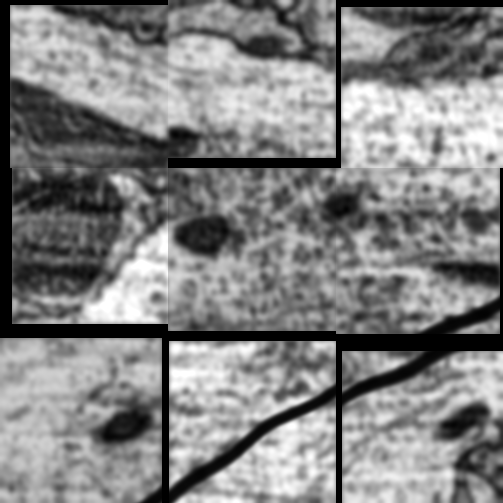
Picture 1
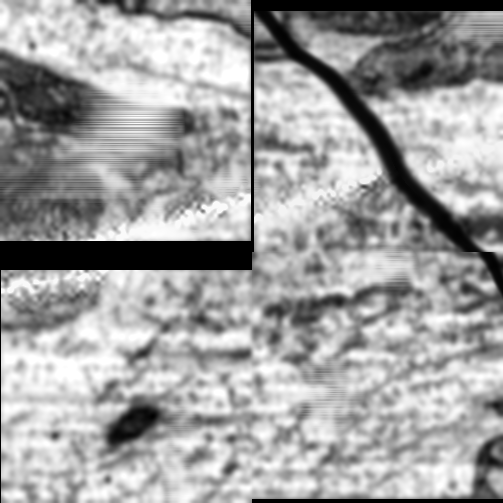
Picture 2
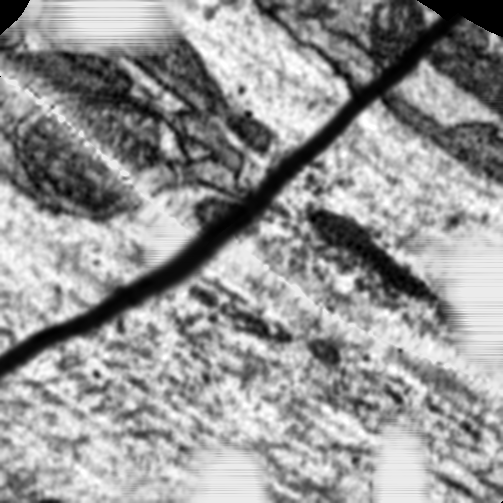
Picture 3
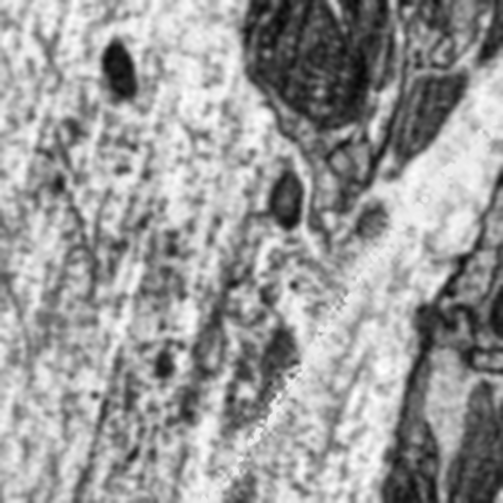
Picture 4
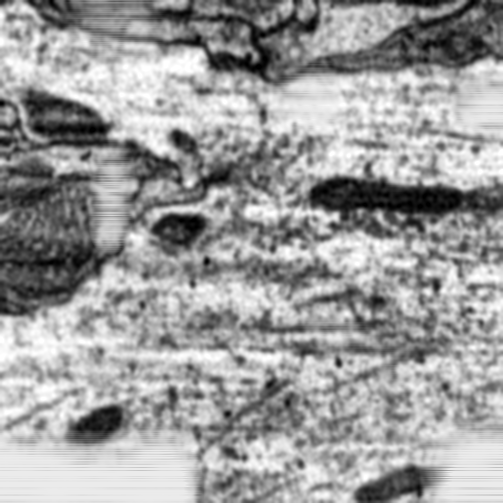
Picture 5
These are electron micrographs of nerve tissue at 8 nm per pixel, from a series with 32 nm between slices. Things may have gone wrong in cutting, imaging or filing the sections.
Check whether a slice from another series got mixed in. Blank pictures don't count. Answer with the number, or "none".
none

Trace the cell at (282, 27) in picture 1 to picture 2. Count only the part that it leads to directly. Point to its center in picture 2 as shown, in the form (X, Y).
(260, 36)

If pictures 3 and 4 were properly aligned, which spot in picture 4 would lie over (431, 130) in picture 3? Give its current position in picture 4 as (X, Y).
(415, 401)

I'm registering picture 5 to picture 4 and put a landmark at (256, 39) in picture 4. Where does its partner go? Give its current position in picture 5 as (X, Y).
(36, 299)

